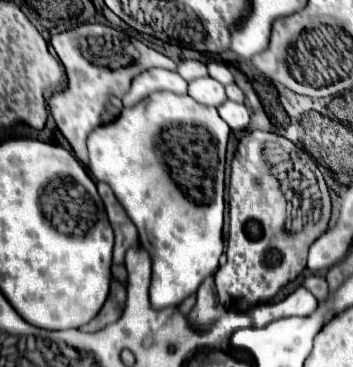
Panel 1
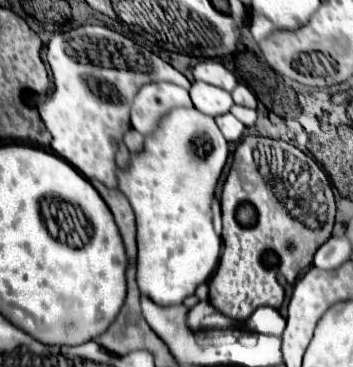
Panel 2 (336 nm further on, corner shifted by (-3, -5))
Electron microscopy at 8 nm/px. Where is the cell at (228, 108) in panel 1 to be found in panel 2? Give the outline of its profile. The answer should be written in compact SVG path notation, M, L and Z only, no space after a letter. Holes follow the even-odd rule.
M230 112L218 116L216 122L218 122L218 128L222 130L222 134L226 134L228 142L238 142L244 136L244 128L246 126L236 116L232 116Z

